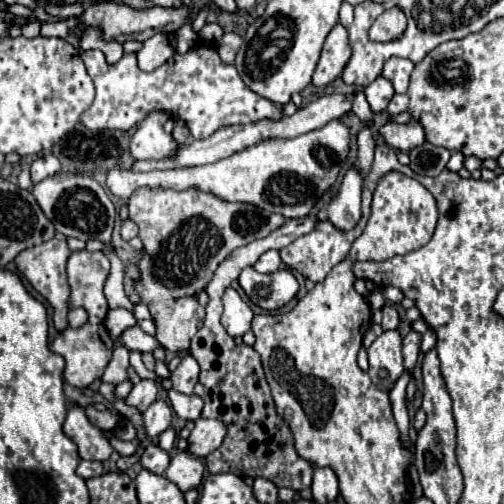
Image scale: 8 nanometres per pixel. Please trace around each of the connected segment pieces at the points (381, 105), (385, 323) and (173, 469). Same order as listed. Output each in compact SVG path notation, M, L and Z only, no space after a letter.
M378 77L368 87L364 87L364 95L366 95L372 111L374 113L382 113L388 107L390 99L394 97L394 87L392 87L392 83L388 79Z
M386 303L386 305L382 307L382 313L384 313L384 317L382 317L382 327L384 327L384 329L396 329L398 323L400 323L398 309L396 309L392 303Z
M180 439L178 441L178 453L172 457L164 477L170 479L172 483L176 483L182 491L188 491L190 487L198 487L202 483L202 475L204 475L202 459L194 457L188 451L186 441Z

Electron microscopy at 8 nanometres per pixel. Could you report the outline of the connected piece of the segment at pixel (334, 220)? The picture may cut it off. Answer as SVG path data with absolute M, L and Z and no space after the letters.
M350 169L344 175L338 195L330 201L330 205L326 209L328 221L338 231L350 231L360 221L360 217L362 217L360 197L362 197L362 177L360 177L358 169Z

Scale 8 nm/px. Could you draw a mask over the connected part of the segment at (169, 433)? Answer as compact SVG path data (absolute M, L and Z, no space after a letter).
M168 427L166 431L162 431L162 433L158 435L158 445L160 445L164 451L172 451L174 441L176 441L176 429L174 429L174 427Z

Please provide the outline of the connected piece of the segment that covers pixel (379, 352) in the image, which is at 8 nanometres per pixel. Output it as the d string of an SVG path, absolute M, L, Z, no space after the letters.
M384 331L368 347L368 359L370 359L368 375L372 377L372 381L380 389L390 391L404 371L400 333L398 331Z

